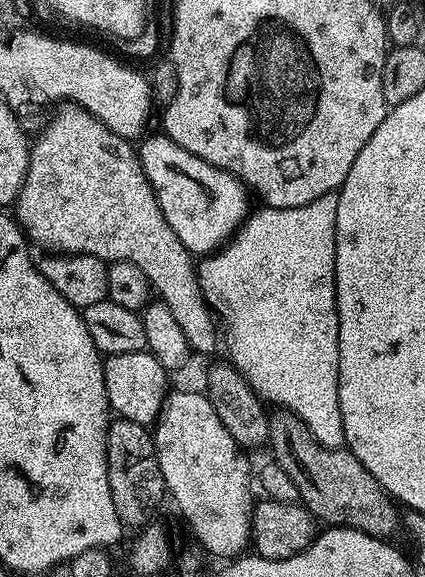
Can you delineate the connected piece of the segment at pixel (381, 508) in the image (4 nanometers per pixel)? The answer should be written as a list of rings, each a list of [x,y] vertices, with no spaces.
[[[283,409],[271,412],[268,440],[271,458],[290,473],[294,485],[298,485],[300,503],[321,524],[353,527],[385,541],[393,538],[391,535],[400,527],[401,508],[351,451],[344,447],[323,447],[296,415]]]

